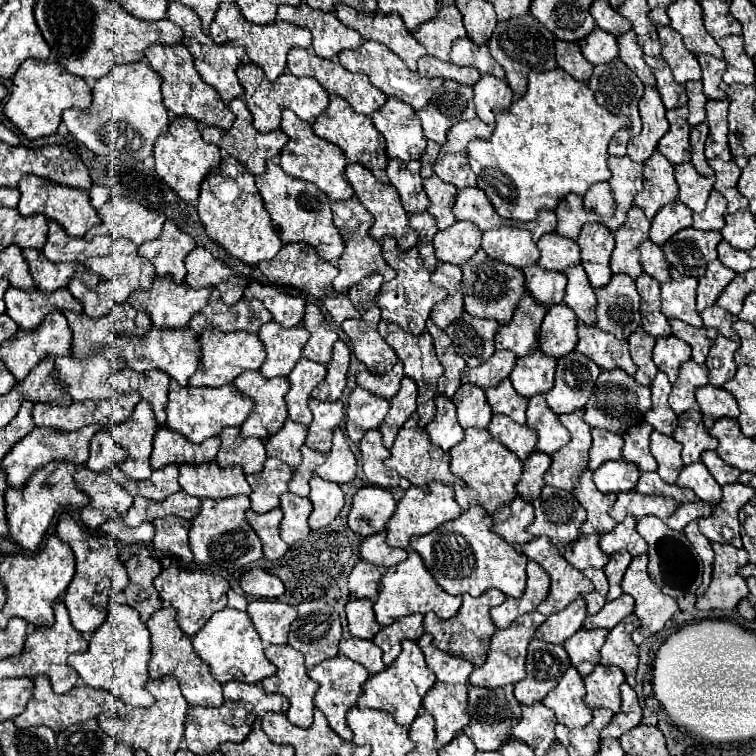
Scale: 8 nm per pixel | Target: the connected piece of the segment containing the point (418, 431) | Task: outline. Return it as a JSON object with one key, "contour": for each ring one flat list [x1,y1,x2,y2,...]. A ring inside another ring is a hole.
{"contour":[[416,413,400,429,400,433,398,433,398,437,390,449,390,457,386,459,386,467,394,469,400,477,408,479,412,485,418,485,422,489,428,487,428,483,432,483,432,481,440,481,446,485,454,485,458,481,458,477,450,471,450,455,430,441,426,429,422,429,418,425]]}

